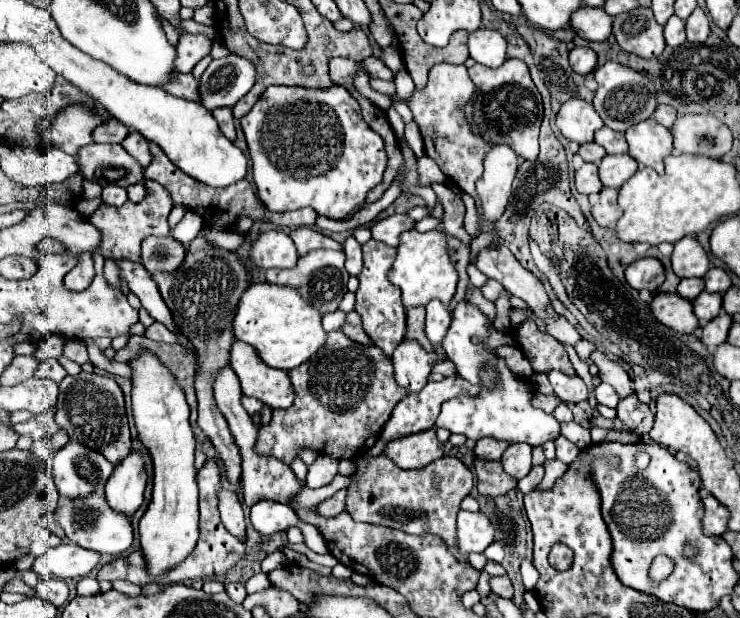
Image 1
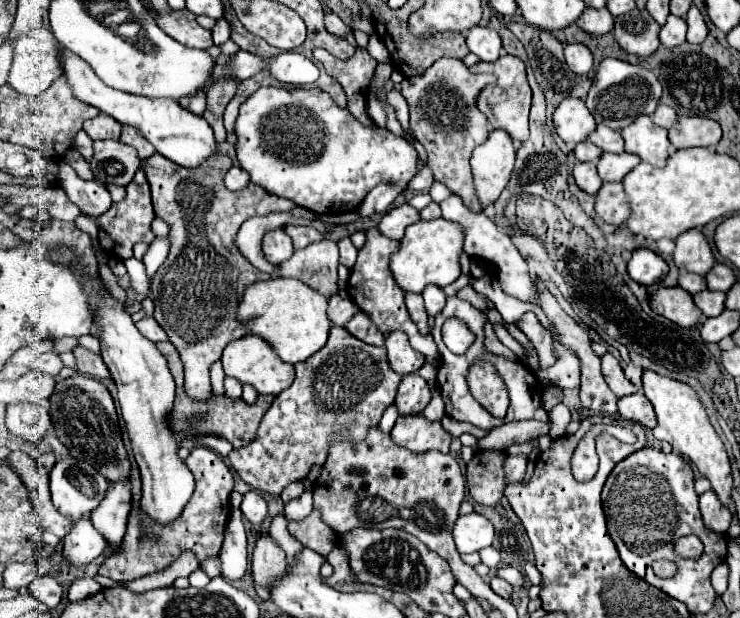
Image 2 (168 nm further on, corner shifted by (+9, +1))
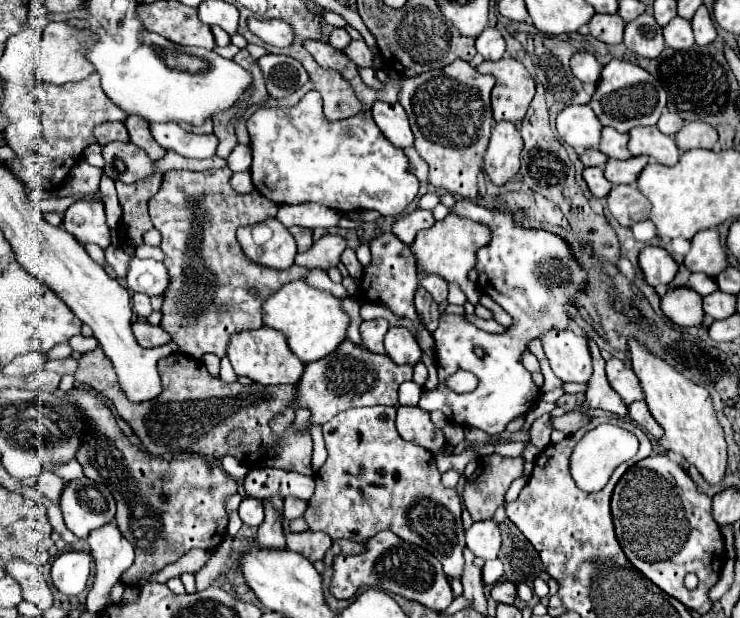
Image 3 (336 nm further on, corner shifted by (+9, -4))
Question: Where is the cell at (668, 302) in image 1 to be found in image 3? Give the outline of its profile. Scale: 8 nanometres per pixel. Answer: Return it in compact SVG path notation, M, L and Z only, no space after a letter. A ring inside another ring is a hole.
M675 287L665 293L661 299L661 309L663 313L681 327L691 327L691 325L701 325L703 321L703 307L701 307L703 297L687 287Z

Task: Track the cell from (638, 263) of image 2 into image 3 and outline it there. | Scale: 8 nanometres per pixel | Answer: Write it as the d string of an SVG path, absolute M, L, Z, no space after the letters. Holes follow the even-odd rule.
M645 247L639 255L639 265L643 269L645 281L651 287L657 287L659 283L671 283L679 269L675 259L661 247Z

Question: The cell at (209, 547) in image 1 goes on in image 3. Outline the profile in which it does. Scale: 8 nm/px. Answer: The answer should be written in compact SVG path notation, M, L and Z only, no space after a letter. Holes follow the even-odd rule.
M85 389L69 397L83 407L93 427L77 453L77 461L89 479L111 489L117 499L115 523L135 549L135 563L123 573L121 581L131 587L143 587L153 573L177 561L189 549L199 547L213 551L223 541L227 527L223 499L237 493L237 483L205 457L189 457L185 461L163 461L161 457L153 457L129 443L105 403Z

